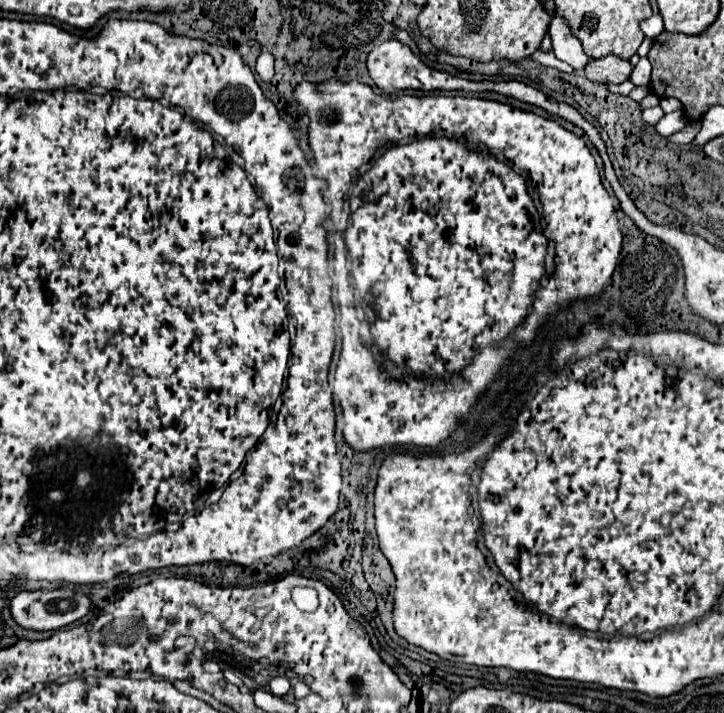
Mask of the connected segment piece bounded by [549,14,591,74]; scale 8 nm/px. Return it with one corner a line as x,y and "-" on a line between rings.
555,14
555,18
551,20
549,26
549,34
553,40
553,52
559,60
567,62
577,74
583,74
587,62
591,60
587,56
587,52
583,50
583,46
579,44
579,40
571,34
571,30
567,28
567,24

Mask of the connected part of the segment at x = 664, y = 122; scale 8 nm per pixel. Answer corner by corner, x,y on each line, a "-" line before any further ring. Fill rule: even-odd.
671,112
671,114
665,114
657,124
655,124
655,130
661,134
661,136
671,136
679,130
683,130
687,126
687,116
685,112

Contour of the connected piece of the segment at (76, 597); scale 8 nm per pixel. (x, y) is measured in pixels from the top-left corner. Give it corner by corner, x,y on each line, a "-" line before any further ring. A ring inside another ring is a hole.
69,588
59,590
37,590
37,592
19,592
11,600
11,616
13,620
29,630
59,630
79,618
83,618
89,610
89,598
81,592
73,592

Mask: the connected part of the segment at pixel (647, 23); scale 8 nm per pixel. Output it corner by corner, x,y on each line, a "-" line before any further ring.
653,14
651,18
647,18
647,20
643,20
643,34
647,36
647,38
651,38
651,40
655,40
659,34
663,34
665,32
665,26
663,26
663,18
661,16
657,16
657,14

